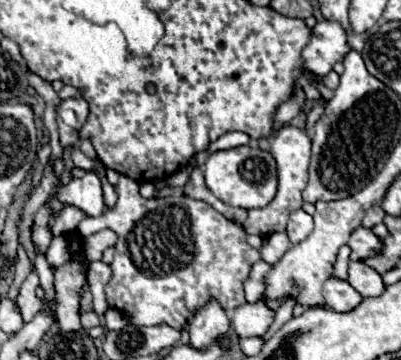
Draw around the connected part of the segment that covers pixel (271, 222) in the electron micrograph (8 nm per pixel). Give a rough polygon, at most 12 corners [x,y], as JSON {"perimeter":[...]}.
{"perimeter":[[280,128],[270,154],[278,190],[248,210],[246,234],[284,232],[308,182],[306,130]]}

